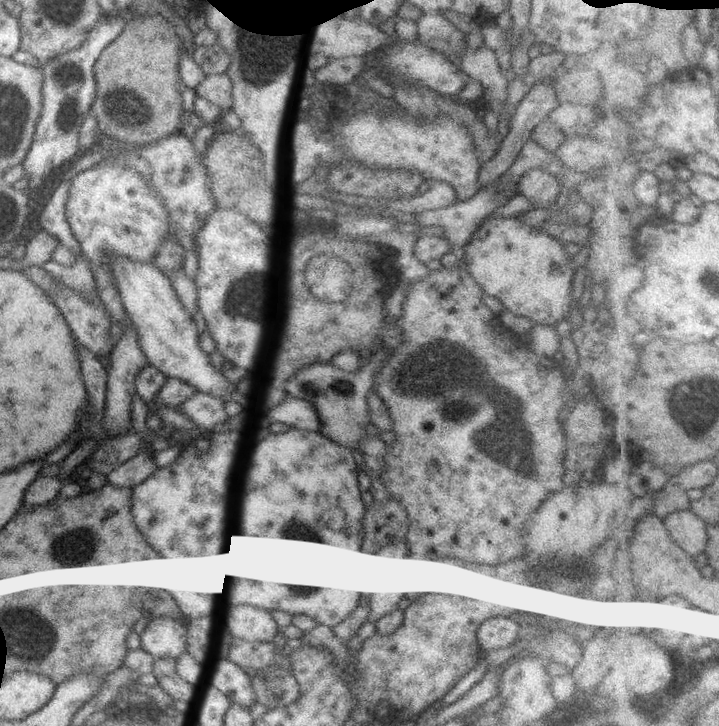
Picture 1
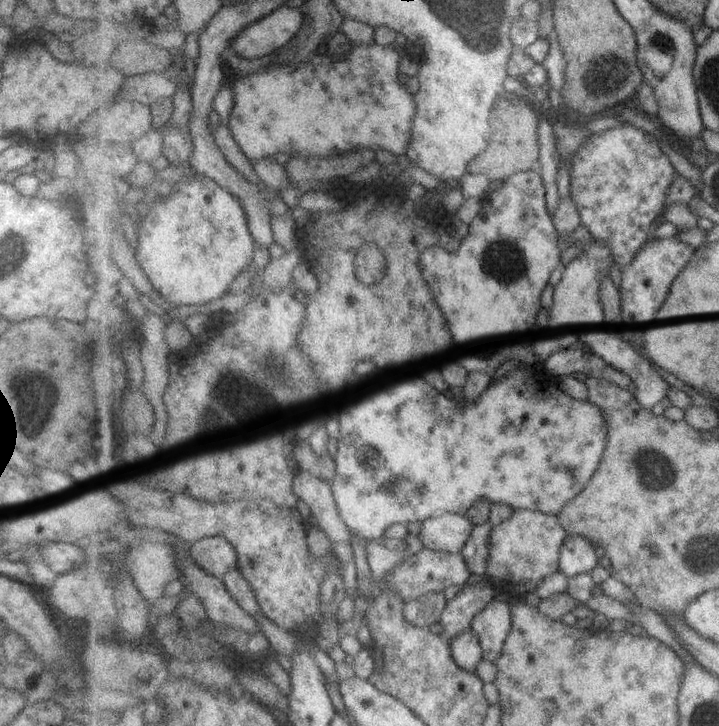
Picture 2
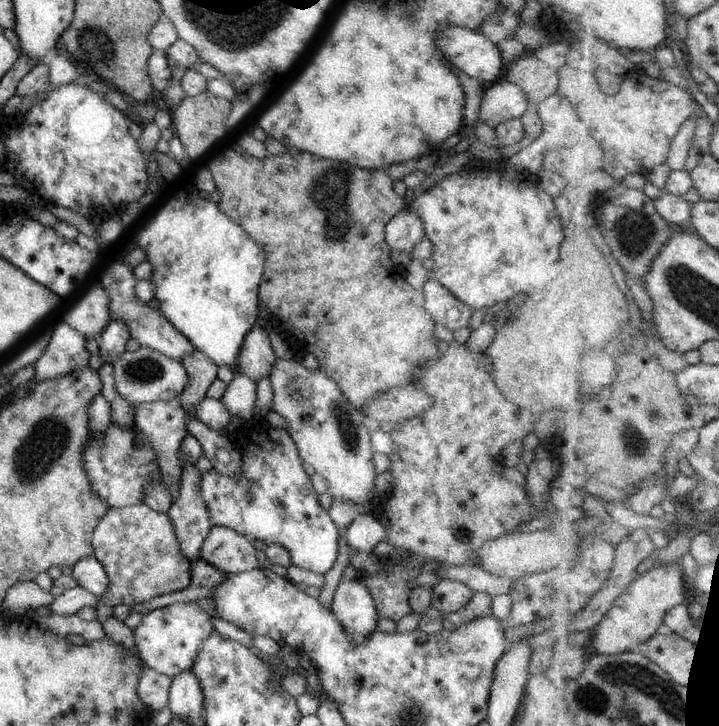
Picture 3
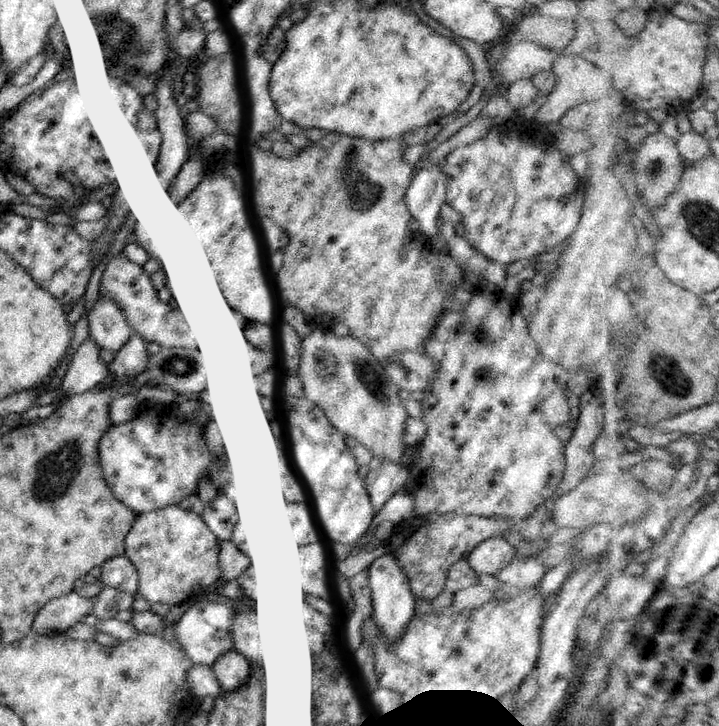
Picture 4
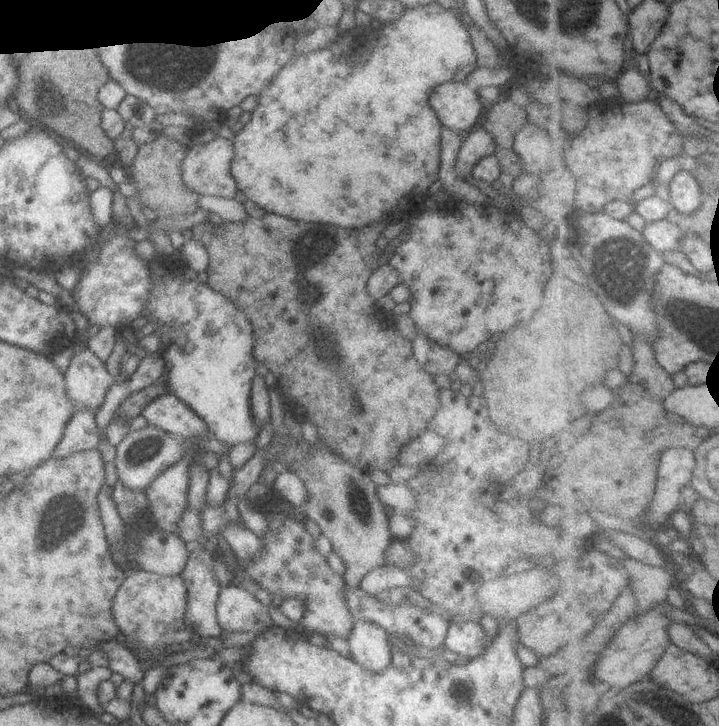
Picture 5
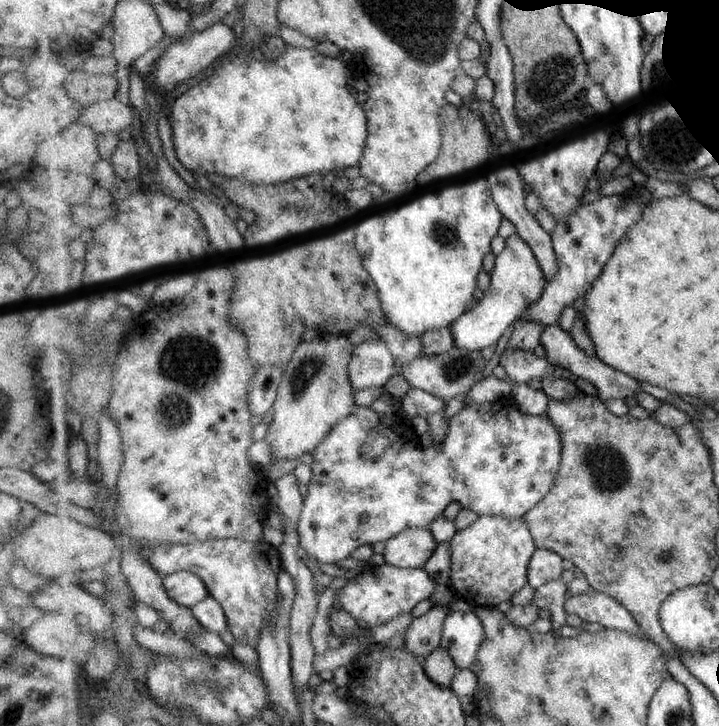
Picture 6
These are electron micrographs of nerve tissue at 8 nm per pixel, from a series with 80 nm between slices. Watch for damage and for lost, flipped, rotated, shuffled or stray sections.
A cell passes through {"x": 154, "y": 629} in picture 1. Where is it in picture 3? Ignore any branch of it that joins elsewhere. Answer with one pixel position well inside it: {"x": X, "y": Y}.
{"x": 89, "y": 574}

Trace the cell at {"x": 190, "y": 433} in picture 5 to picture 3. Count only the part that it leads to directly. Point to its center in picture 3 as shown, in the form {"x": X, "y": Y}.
{"x": 147, "y": 325}

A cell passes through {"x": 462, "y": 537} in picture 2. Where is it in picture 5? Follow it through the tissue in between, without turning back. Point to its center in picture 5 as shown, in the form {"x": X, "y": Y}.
{"x": 238, "y": 612}

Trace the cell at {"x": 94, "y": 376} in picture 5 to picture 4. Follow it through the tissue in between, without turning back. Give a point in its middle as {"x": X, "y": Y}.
{"x": 108, "y": 329}

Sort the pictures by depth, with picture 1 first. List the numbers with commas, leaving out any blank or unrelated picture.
1, 2, 6, 4, 3, 5

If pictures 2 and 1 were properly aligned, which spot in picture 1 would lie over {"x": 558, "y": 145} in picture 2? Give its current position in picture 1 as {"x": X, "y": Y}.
{"x": 184, "y": 177}

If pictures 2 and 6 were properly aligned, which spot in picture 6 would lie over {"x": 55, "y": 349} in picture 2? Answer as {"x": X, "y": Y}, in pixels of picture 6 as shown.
{"x": 3, "y": 345}

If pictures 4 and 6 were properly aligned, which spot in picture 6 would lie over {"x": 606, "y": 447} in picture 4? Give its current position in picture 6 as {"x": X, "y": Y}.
{"x": 68, "y": 493}

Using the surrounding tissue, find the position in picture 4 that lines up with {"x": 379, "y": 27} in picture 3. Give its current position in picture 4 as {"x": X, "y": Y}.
{"x": 391, "y": 9}

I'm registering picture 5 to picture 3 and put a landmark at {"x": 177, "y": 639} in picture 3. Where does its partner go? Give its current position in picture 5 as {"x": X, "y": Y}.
{"x": 196, "y": 705}

